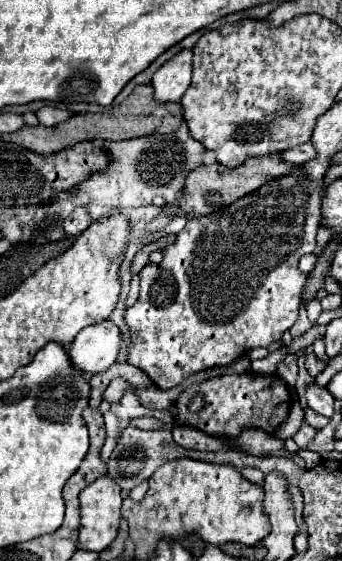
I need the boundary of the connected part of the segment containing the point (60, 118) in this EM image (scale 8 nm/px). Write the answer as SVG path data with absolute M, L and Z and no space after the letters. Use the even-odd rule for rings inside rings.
M43 107L37 111L37 117L39 117L39 123L41 125L47 125L47 127L53 127L57 123L63 123L65 119L69 119L73 113L71 111L65 111L65 109L57 109L57 107Z

